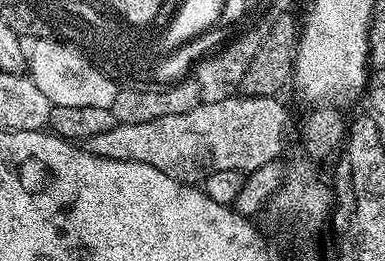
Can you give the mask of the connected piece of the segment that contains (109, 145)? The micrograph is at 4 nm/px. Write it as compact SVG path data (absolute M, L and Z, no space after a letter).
M243 94L234 98L201 103L193 112L181 112L181 116L161 116L161 120L149 120L145 124L118 123L109 132L87 139L85 148L90 154L96 154L109 160L133 160L137 164L149 164L165 172L181 184L199 184L213 172L228 168L237 168L244 176L263 164L278 159L287 146L287 125L291 118L278 97L249 96Z

